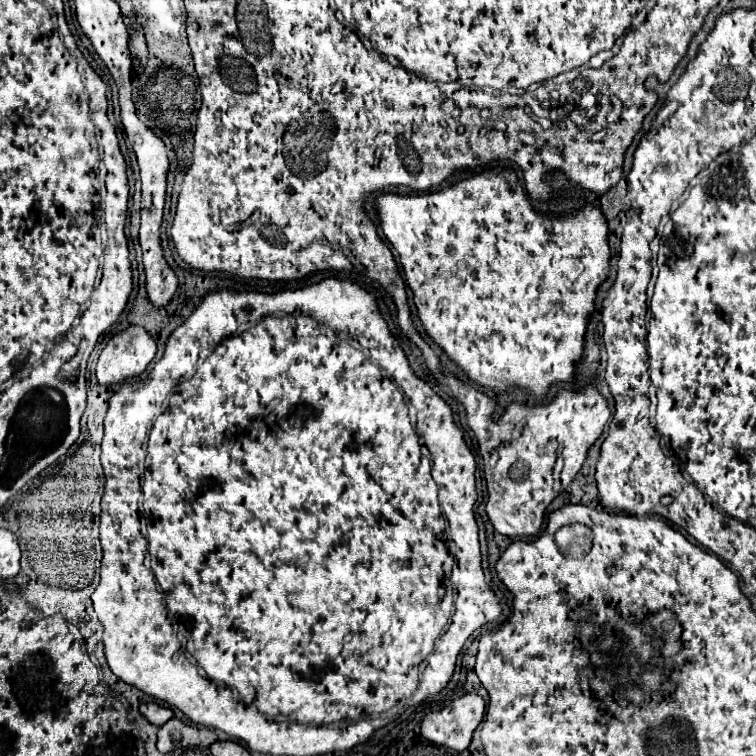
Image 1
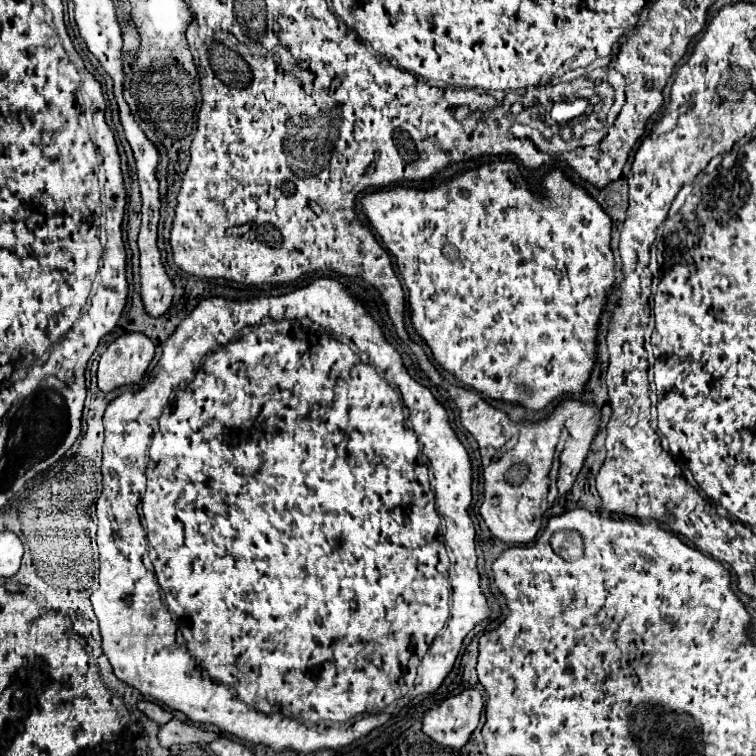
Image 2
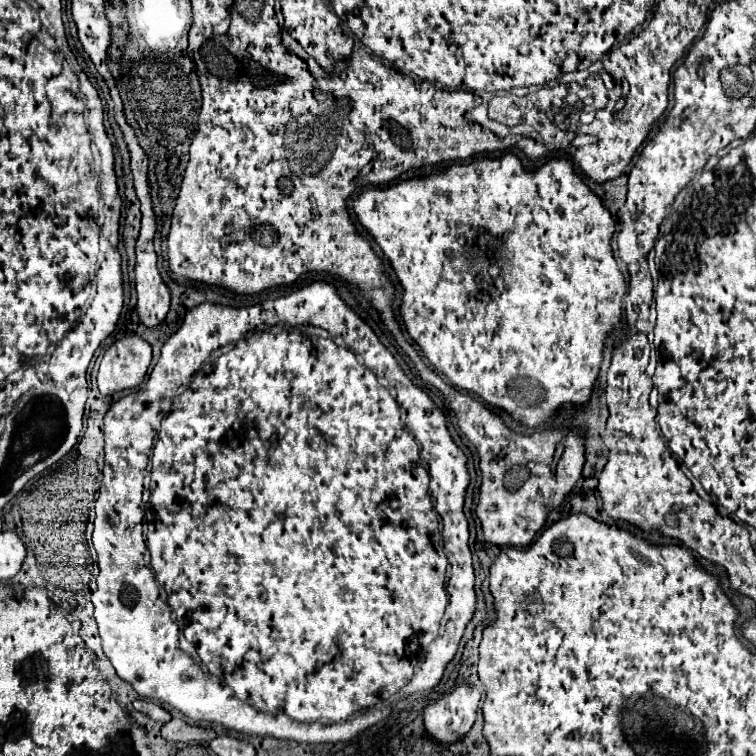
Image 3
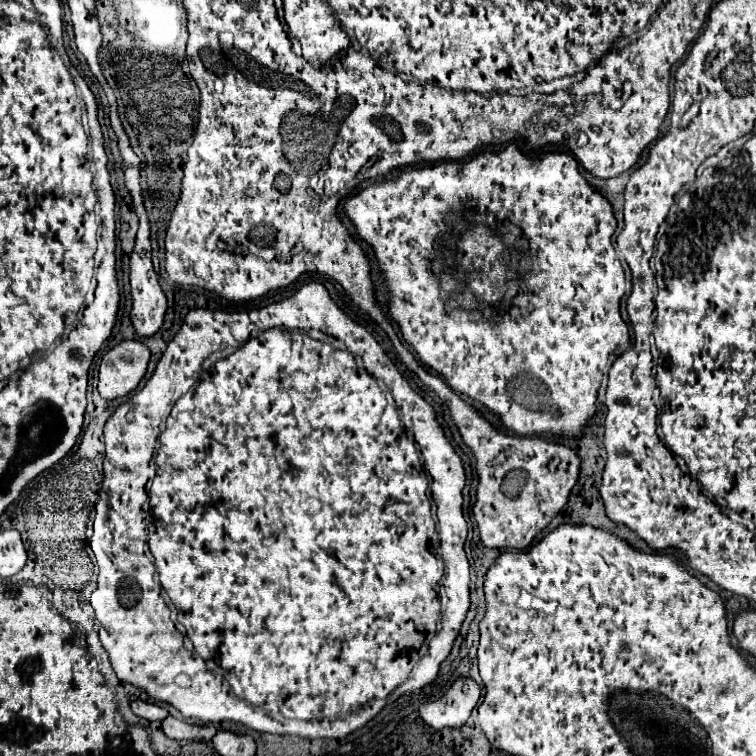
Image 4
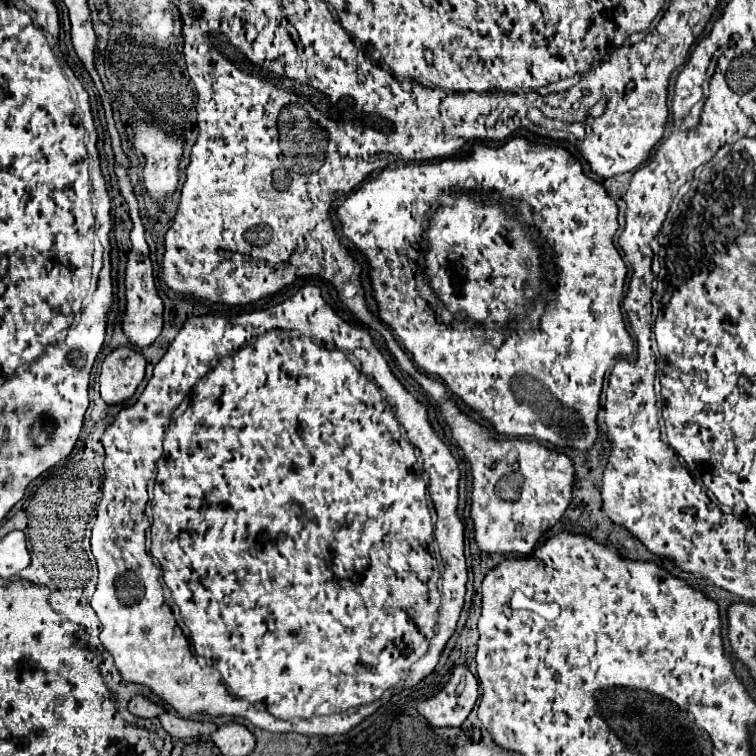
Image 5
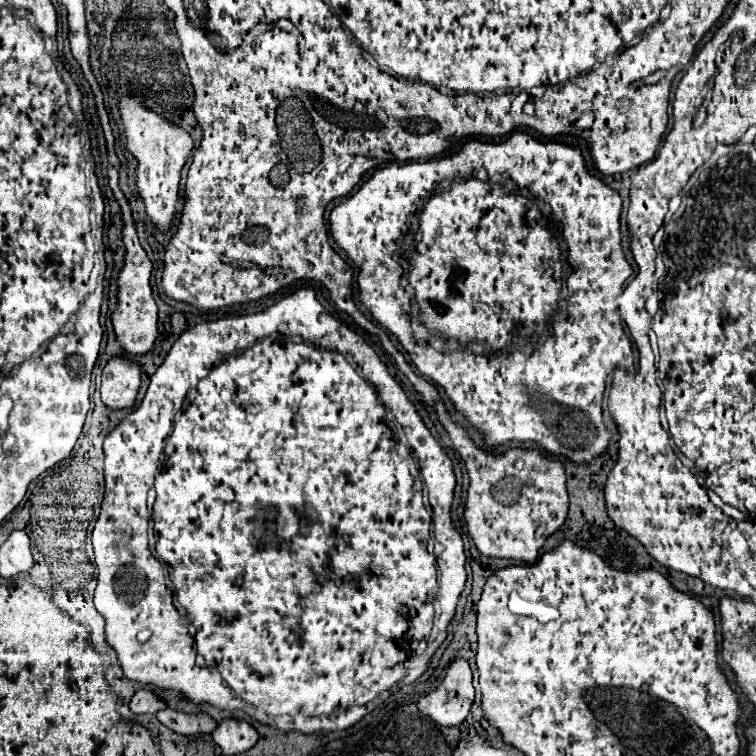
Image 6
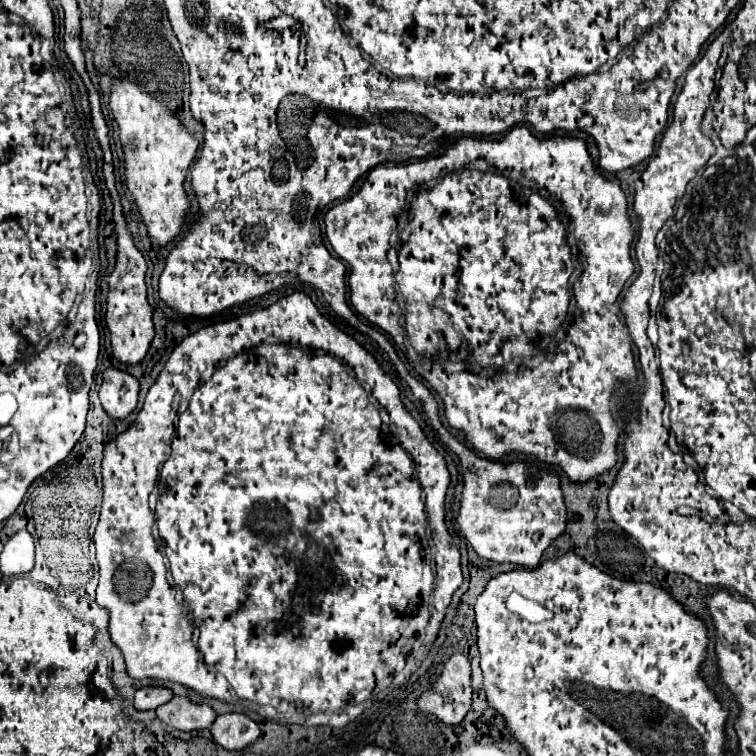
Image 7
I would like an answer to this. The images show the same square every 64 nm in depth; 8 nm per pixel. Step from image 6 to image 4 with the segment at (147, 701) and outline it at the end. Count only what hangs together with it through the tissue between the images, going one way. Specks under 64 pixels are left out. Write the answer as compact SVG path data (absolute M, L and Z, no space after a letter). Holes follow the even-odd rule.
M134 700L132 702L132 712L140 718L146 718L146 720L164 720L168 716L166 708L156 706L152 702L144 702L144 700Z

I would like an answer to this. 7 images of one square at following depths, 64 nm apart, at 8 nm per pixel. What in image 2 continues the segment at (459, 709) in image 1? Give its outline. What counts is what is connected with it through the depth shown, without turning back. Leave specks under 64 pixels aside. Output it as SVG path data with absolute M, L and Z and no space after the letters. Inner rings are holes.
M464 690L456 696L450 696L446 698L440 706L436 708L430 708L426 714L424 714L424 720L422 720L422 732L432 738L434 742L442 744L442 746L448 746L448 748L456 748L460 750L470 734L476 730L478 722L480 722L480 714L482 714L482 708L484 708L484 700L482 700L482 694L478 690Z

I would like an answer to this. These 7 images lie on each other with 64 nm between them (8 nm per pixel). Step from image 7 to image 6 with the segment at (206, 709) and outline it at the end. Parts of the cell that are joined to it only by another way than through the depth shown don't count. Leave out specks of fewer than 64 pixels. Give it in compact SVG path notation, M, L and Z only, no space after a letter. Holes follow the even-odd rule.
M166 708L156 714L156 718L176 734L190 736L190 734L208 734L216 728L216 720L208 714L186 714L182 710Z

